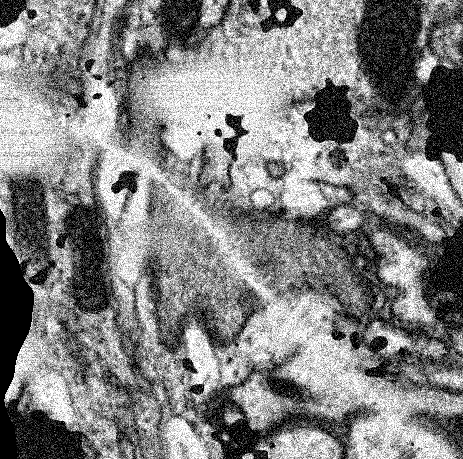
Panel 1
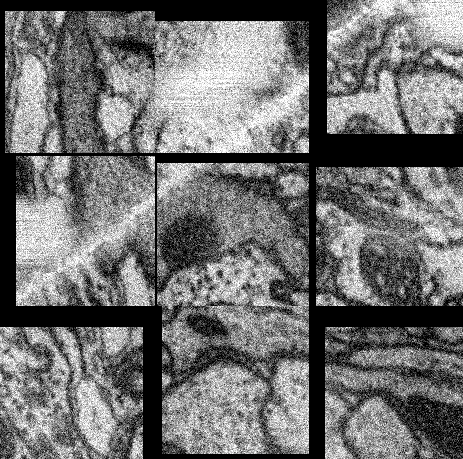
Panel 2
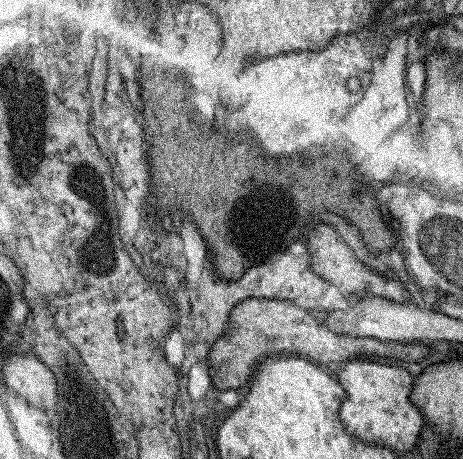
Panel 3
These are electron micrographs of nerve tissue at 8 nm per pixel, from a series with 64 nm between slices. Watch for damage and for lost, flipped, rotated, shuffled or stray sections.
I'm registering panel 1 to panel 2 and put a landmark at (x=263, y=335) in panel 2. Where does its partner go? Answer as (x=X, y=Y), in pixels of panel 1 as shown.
(x=338, y=392)

